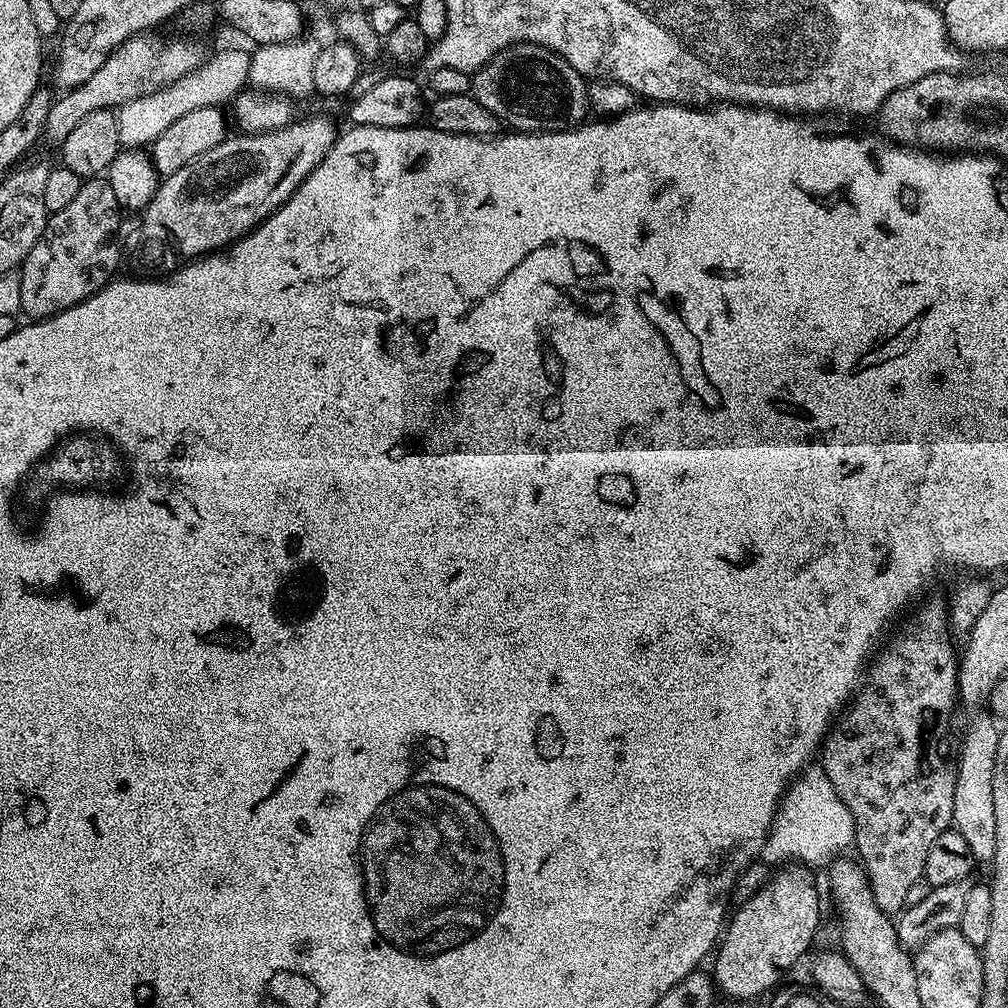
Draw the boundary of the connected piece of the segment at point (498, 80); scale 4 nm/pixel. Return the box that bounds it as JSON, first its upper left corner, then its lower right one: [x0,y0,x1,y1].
[471,44,589,132]

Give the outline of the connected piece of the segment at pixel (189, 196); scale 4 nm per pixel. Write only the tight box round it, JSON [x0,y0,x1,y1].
[140,116,338,274]

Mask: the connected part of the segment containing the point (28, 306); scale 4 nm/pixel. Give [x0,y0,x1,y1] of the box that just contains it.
[18,178,122,321]

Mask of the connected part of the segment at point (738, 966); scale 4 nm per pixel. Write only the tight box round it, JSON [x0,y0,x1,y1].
[714,866,816,1002]

